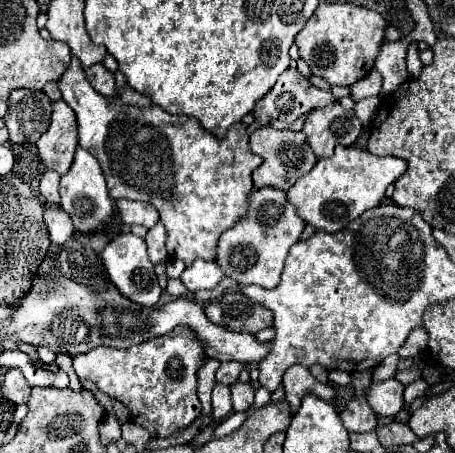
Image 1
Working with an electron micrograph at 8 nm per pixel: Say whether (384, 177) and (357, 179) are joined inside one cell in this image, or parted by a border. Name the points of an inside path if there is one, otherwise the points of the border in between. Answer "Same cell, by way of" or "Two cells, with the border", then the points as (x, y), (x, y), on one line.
Same cell, by way of (371, 182)

